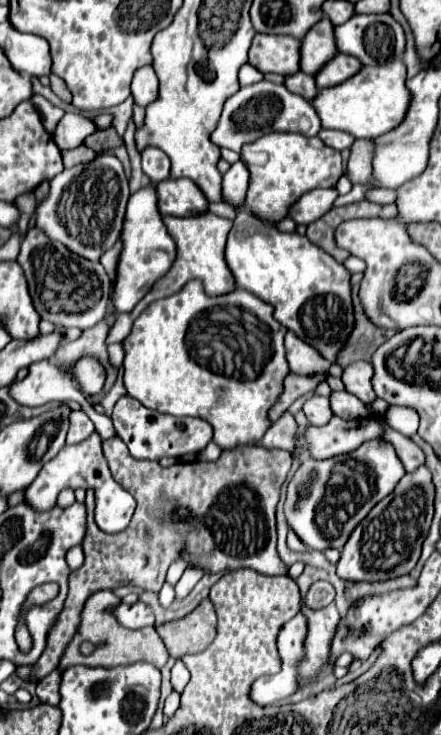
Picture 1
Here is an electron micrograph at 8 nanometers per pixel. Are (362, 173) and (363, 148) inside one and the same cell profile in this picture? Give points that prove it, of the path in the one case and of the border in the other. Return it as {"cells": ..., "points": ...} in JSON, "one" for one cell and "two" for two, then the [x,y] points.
{"cells":"one","points":[[359,161]]}

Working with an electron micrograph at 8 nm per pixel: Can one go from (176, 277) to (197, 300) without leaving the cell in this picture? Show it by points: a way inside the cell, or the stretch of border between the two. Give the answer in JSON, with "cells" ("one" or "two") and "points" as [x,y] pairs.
{"cells":"two","points":[[160,300],[176,294],[187,282],[195,278],[198,278],[203,283],[205,292],[209,296],[224,294]]}

